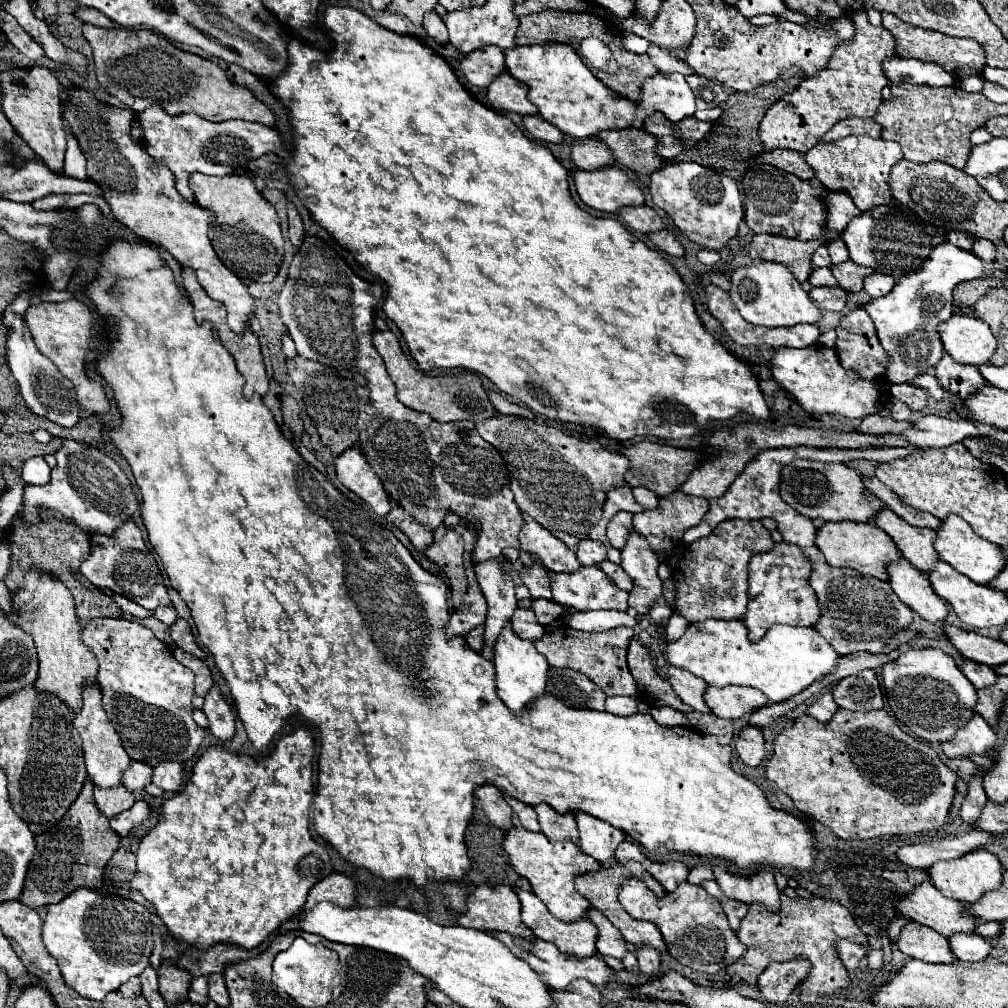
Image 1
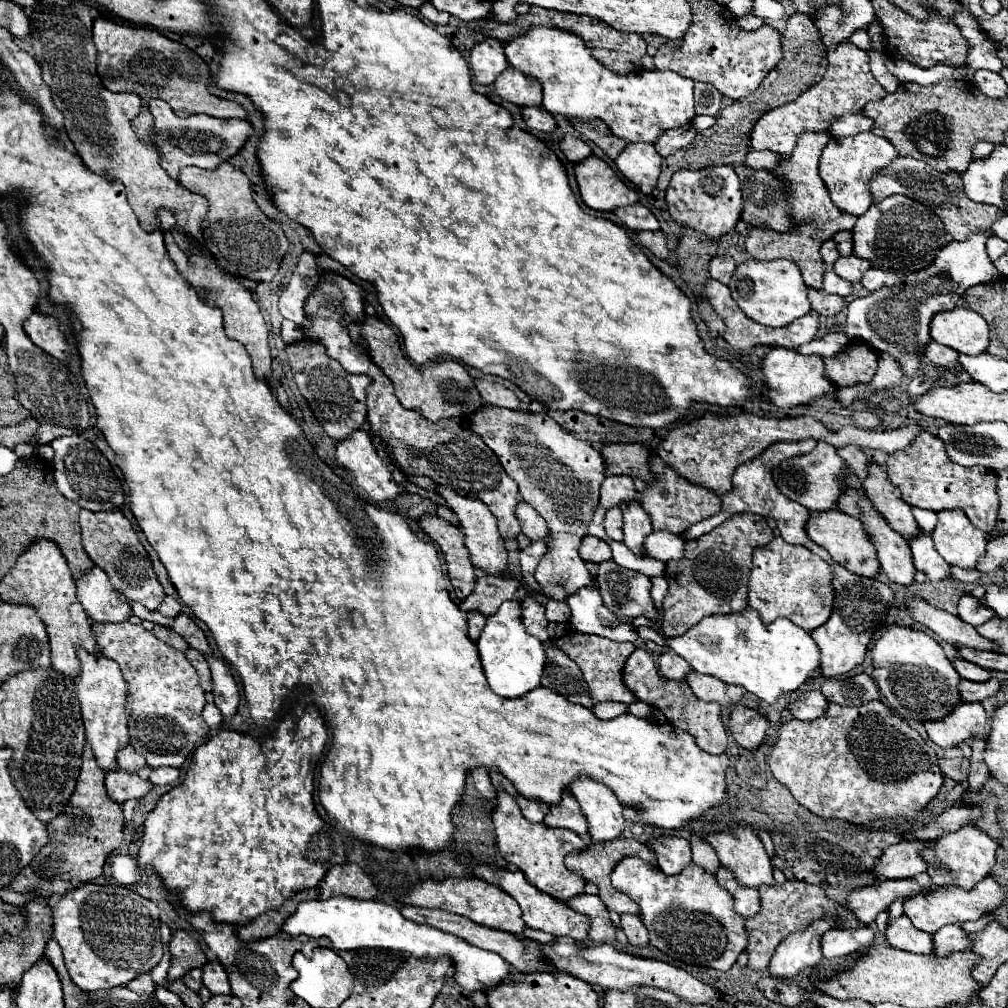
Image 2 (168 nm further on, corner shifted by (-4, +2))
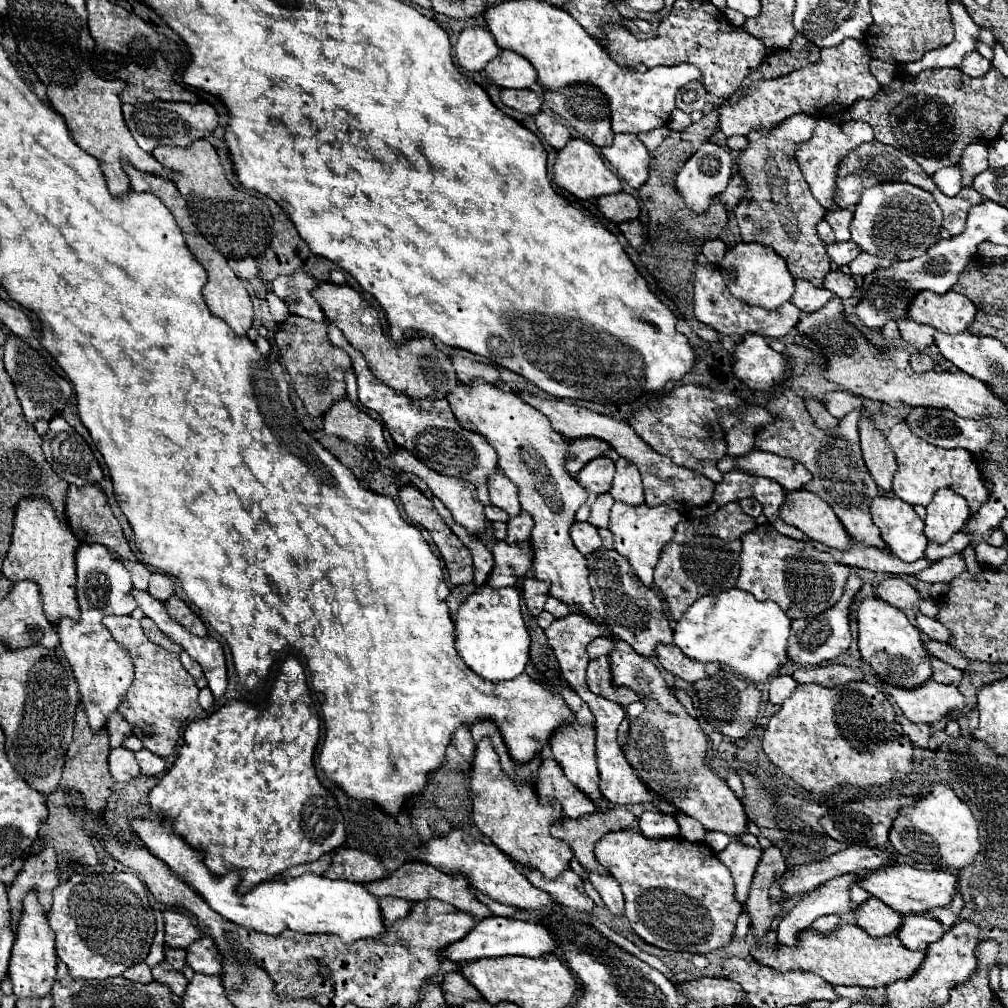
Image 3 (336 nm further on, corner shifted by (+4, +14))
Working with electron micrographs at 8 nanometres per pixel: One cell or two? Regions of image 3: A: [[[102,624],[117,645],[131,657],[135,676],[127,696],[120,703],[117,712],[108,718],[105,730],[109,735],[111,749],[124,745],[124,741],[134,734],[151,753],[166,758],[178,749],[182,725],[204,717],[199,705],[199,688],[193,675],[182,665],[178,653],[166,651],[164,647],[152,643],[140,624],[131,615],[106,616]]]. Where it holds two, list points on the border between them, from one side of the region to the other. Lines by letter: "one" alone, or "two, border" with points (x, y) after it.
A: two, border (116, 712), (132, 727), (131, 731), (133, 733)

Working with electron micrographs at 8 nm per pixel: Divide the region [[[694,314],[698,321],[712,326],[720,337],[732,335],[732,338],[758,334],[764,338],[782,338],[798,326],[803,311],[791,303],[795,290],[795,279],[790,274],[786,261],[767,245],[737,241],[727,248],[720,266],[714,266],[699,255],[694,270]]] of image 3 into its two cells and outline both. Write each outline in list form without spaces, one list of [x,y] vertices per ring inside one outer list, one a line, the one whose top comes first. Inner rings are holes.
[[[737,241],[727,248],[719,270],[728,291],[746,305],[775,311],[784,303],[791,302],[794,295],[795,279],[786,261],[767,245]]]
[[[699,255],[694,270],[694,314],[698,321],[712,326],[720,337],[732,335],[732,338],[746,336],[747,334],[758,334],[764,338],[782,338],[788,335],[792,329],[798,326],[803,311],[791,302],[784,303],[775,311],[762,309],[760,307],[746,305],[739,301],[728,291],[725,281],[720,274],[719,266],[714,266]]]

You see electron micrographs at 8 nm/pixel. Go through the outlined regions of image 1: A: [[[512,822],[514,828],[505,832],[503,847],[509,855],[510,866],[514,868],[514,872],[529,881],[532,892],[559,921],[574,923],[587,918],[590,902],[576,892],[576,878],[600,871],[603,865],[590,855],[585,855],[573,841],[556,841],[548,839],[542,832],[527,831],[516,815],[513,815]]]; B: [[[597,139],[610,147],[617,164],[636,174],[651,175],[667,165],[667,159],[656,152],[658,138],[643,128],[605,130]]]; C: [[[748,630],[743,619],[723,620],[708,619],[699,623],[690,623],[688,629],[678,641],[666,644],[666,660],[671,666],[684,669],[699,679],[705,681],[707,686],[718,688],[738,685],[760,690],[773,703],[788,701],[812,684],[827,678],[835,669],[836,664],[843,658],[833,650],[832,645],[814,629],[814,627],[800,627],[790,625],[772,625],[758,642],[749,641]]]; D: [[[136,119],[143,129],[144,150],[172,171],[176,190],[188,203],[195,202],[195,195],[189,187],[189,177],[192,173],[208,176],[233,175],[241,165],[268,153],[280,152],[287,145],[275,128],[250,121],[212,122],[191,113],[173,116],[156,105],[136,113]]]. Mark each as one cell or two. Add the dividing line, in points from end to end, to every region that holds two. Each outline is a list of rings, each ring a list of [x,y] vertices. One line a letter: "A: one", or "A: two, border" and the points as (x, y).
A: one
B: one
C: one
D: one

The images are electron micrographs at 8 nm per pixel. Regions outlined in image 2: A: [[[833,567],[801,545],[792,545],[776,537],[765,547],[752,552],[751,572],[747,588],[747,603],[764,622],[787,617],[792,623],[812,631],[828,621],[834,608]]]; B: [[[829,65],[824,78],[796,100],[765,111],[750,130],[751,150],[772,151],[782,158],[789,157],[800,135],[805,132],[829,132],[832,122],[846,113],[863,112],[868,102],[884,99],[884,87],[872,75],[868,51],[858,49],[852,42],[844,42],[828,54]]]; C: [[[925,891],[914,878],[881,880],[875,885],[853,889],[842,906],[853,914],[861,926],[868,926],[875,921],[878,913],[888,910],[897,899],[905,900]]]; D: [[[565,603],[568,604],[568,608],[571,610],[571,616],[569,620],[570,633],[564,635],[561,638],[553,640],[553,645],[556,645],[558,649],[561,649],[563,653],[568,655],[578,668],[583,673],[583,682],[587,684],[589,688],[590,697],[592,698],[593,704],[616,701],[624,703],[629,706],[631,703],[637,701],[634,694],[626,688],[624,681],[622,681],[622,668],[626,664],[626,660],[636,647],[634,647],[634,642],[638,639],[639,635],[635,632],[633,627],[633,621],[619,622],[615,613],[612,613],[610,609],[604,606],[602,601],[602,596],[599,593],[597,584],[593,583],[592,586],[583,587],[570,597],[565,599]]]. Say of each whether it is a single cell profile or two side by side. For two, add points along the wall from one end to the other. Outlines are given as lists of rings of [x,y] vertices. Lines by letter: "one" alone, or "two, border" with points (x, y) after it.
A: one
B: one
C: one
D: two, border (572, 631), (587, 635), (597, 634), (612, 640), (633, 643)

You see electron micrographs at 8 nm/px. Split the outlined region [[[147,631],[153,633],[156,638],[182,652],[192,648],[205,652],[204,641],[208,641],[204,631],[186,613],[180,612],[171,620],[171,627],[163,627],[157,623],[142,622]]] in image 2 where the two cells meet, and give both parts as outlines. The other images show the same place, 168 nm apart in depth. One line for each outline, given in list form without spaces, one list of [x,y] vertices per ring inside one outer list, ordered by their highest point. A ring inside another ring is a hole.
[[[180,612],[178,616],[171,620],[171,628],[189,643],[189,648],[196,649],[196,651],[202,653],[205,652],[206,645],[204,641],[208,641],[208,638],[189,615]]]
[[[148,621],[142,622],[143,626],[147,631],[153,633],[156,638],[164,641],[164,643],[178,649],[182,652],[189,649],[189,643],[186,642],[181,635],[178,635],[171,627],[163,627],[163,625],[158,625],[157,623],[151,623]]]

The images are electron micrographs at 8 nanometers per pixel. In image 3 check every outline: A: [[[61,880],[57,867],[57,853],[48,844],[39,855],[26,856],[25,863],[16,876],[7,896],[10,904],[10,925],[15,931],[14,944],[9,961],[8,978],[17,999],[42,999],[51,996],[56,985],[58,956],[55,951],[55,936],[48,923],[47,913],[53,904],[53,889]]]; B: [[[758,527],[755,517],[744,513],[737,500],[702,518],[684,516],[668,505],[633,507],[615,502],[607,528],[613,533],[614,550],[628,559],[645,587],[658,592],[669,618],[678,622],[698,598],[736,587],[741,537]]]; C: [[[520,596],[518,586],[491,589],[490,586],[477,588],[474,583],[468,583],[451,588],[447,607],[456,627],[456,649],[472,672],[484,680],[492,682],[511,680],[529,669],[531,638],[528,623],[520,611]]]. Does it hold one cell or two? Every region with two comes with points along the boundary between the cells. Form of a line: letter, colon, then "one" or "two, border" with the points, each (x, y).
A: two, border (46, 913), (31, 891), (23, 899), (21, 917), (15, 931)
B: two, border (688, 517), (674, 528), (673, 536), (660, 549), (654, 567), (653, 587)
C: two, border (477, 589), (463, 602), (451, 614)

